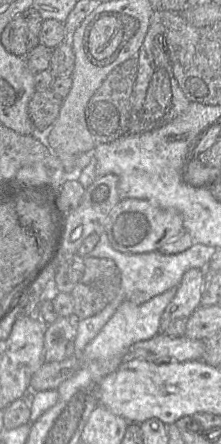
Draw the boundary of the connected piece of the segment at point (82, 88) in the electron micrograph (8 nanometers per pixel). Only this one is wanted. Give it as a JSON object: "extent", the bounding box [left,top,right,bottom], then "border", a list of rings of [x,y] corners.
{"extent":[39,21,115,172],"border":[[[82,21],[72,33],[72,49],[75,54],[74,70],[72,72],[72,86],[68,95],[63,99],[59,114],[47,132],[41,133],[39,139],[53,151],[62,162],[65,171],[72,172],[75,166],[75,156],[79,153],[93,152],[96,145],[89,132],[85,119],[85,109],[88,101],[96,90],[101,86],[108,74],[115,69],[109,66],[93,64],[84,51],[84,32],[91,21]]]}

